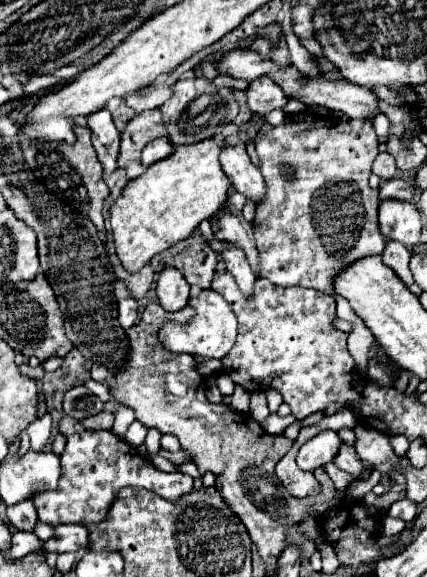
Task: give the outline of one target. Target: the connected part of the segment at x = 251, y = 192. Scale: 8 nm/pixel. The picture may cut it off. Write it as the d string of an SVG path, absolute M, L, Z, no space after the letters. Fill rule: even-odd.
M238 141L236 145L224 147L220 153L220 163L224 173L228 175L232 187L242 193L246 199L252 199L260 203L266 193L266 185L262 179L262 173L258 167L252 165L248 151L246 151L246 141Z

